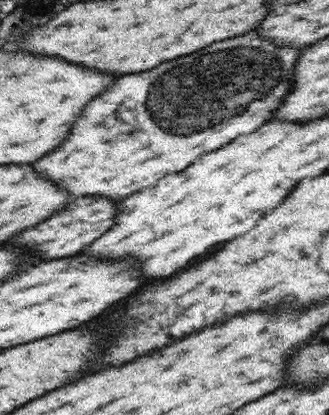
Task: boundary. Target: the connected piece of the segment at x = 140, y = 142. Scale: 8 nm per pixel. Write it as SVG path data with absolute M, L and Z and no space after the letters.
M252 30L244 36L210 44L200 52L162 62L148 72L122 76L112 88L104 90L88 108L84 108L68 140L56 148L56 152L34 162L34 170L74 196L98 194L118 200L150 188L166 174L182 172L198 156L218 150L222 144L228 144L242 134L250 134L268 122L292 86L298 56L300 48L280 48Z

